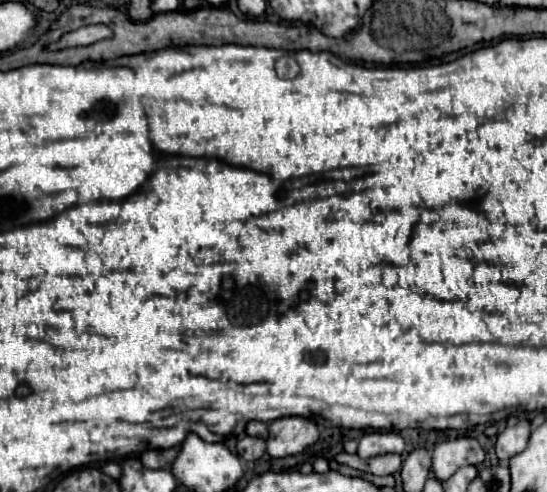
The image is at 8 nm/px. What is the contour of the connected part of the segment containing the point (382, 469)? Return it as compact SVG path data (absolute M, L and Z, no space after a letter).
M389 453L389 455L377 455L373 459L367 459L369 473L373 475L391 475L401 469L401 455Z

